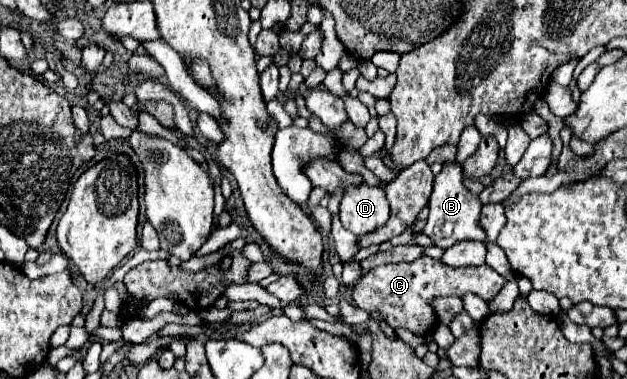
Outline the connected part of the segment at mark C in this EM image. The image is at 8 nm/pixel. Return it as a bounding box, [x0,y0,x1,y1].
[352,256,506,336]

